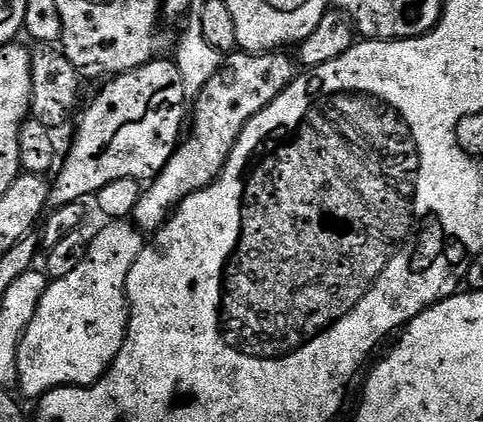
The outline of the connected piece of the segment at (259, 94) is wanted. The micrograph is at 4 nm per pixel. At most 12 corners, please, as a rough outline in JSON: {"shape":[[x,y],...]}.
{"shape":[[235,51],[197,94],[194,130],[143,188],[157,231],[222,173],[240,131],[294,82],[285,52]]}

